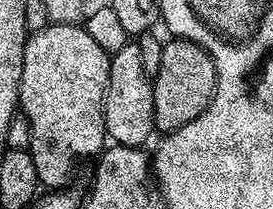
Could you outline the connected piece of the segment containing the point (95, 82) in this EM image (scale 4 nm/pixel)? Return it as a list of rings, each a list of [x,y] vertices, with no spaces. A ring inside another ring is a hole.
[[[79,23],[54,24],[31,33],[24,42],[19,107],[30,122],[31,154],[41,185],[48,190],[64,190],[83,160],[99,157],[106,147],[104,95],[110,78],[110,53],[102,50]]]

